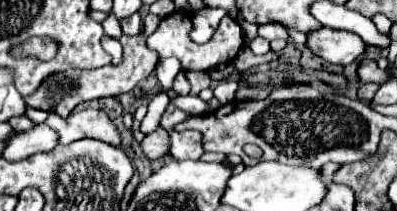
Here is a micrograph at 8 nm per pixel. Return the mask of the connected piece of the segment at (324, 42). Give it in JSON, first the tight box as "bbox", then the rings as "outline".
{"bbox":[306,28,366,66],"outline":[[[318,28],[308,32],[306,46],[316,56],[342,66],[356,60],[366,48],[362,38],[358,38],[356,34],[344,30],[330,30],[330,28]]]}

